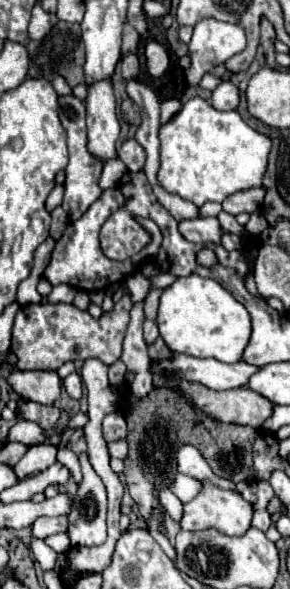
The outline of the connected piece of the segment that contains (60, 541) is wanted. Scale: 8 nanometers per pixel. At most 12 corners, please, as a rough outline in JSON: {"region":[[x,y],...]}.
{"region":[[52,534],[44,540],[52,550],[70,550],[66,534]]}

